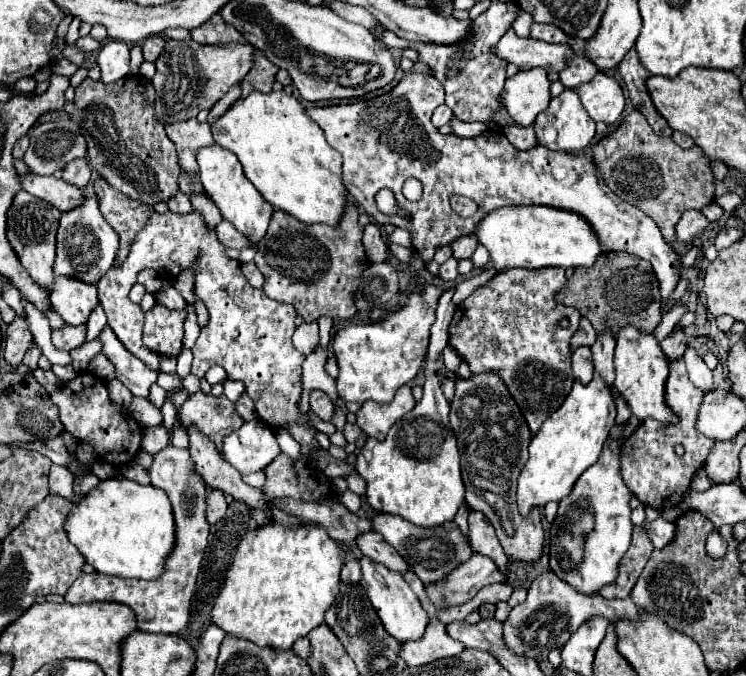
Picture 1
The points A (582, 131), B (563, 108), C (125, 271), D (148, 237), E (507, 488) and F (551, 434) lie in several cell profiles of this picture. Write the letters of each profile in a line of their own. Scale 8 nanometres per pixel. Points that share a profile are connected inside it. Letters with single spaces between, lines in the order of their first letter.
A B
C D
E
F

